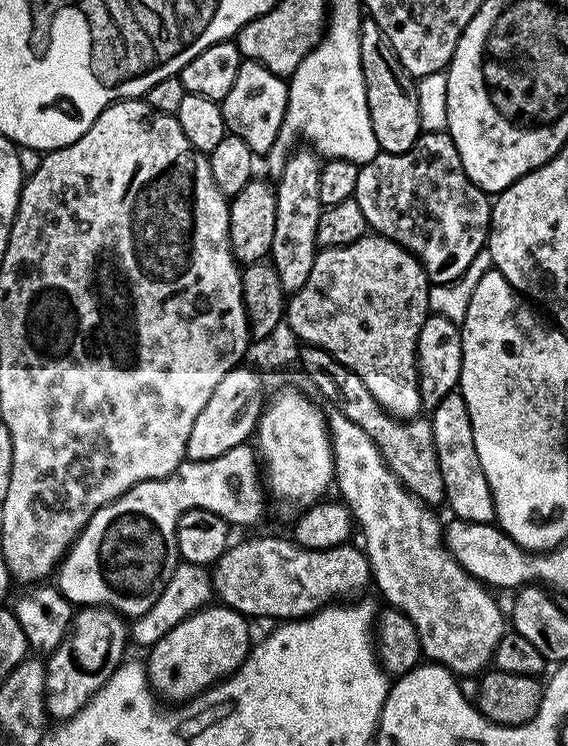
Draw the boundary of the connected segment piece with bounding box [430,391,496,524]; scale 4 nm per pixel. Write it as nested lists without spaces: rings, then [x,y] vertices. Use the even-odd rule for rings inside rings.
[[[459,391],[452,392],[438,406],[431,409],[430,419],[434,430],[434,450],[438,450],[438,466],[442,466],[442,482],[447,507],[452,507],[451,515],[458,520],[471,524],[491,524],[496,519],[496,507],[492,501],[492,491],[486,482],[486,474],[482,470],[482,462],[478,462],[478,450],[474,446],[474,430],[470,422],[470,410]]]

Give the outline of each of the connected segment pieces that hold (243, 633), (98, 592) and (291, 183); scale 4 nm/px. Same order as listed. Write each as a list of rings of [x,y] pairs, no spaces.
[[[223,606],[199,608],[147,649],[148,683],[164,702],[187,702],[242,666],[254,643],[249,621],[241,612]]]
[[[251,443],[234,446],[218,458],[209,460],[185,459],[174,471],[161,480],[144,480],[114,502],[102,506],[80,531],[80,537],[72,543],[58,569],[60,593],[74,606],[111,608],[125,618],[146,614],[158,596],[162,594],[178,563],[176,527],[178,518],[191,508],[210,510],[224,517],[229,525],[256,524],[264,516],[266,488],[262,483],[262,465],[258,452]]]
[[[300,147],[289,155],[284,163],[282,174],[274,184],[276,209],[274,210],[274,242],[270,262],[278,274],[281,289],[288,294],[302,290],[306,278],[310,278],[310,269],[314,266],[314,258],[318,251],[316,235],[318,234],[318,218],[322,211],[318,198],[321,157],[317,156],[311,147]]]

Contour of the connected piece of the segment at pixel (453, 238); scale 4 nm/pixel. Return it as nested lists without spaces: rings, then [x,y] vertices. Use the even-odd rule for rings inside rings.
[[[447,131],[424,132],[402,154],[377,152],[369,164],[360,165],[355,197],[362,214],[366,214],[369,229],[401,244],[422,266],[429,281],[435,284],[453,284],[460,279],[480,251],[488,243],[488,224],[492,221],[492,200],[466,174],[462,158]]]

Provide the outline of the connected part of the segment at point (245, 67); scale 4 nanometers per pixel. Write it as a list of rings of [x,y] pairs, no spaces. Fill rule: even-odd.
[[[244,60],[238,70],[238,78],[234,78],[234,86],[230,86],[230,94],[226,94],[219,105],[225,129],[242,138],[253,154],[266,154],[274,146],[286,114],[288,86],[285,77],[275,76],[258,62]]]

